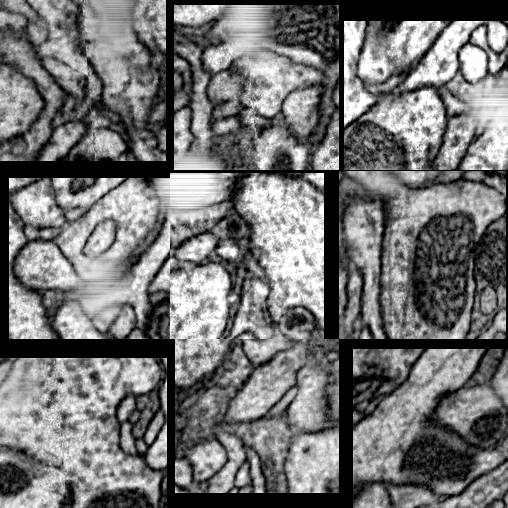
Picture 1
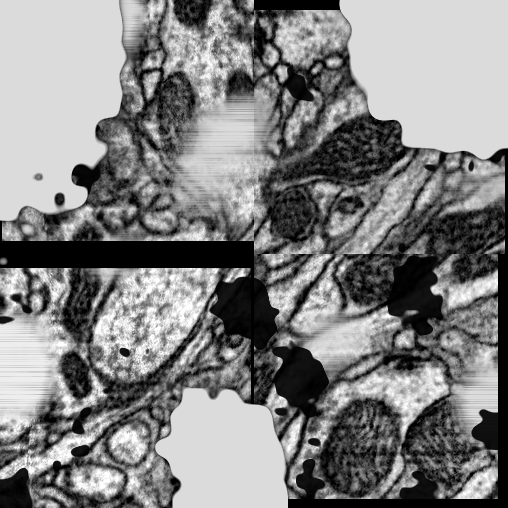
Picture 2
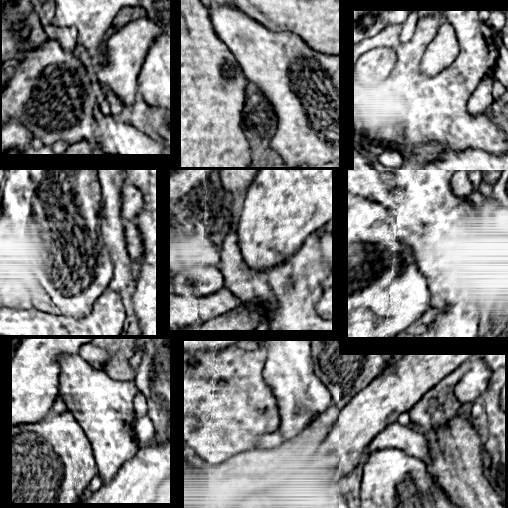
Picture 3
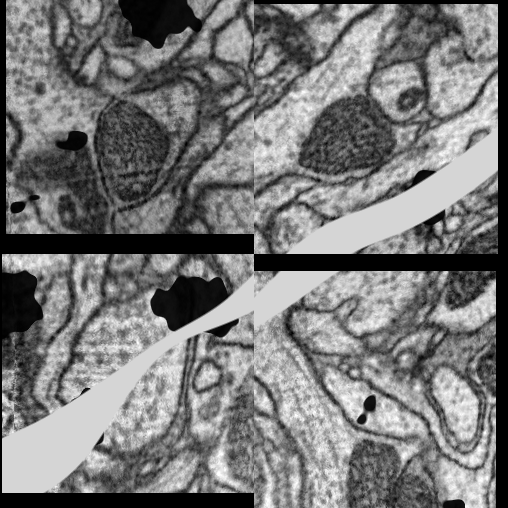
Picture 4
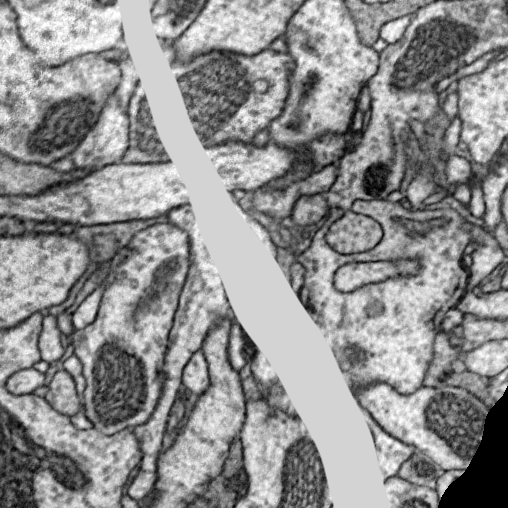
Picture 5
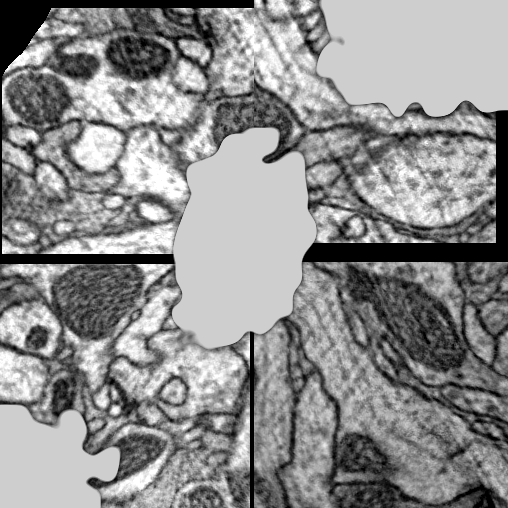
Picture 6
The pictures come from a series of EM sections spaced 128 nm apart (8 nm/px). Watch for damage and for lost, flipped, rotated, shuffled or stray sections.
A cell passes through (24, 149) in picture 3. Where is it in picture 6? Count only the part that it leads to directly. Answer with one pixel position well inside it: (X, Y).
(131, 342)

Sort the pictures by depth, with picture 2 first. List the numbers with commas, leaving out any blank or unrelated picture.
2, 1, 4, 6, 3, 5

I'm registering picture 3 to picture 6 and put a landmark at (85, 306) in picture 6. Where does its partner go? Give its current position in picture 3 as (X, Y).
(71, 98)

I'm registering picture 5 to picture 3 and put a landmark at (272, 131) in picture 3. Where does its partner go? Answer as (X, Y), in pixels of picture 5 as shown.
(246, 500)

